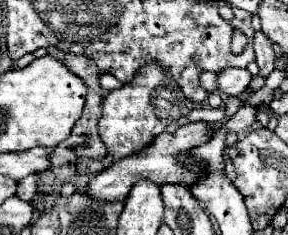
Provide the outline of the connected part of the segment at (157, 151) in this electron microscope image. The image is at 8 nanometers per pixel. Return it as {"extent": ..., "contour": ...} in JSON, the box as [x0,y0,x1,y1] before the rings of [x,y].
{"extent":[84,122,212,202],"contour":[[[192,122],[188,126],[178,128],[174,134],[160,134],[156,136],[156,140],[152,140],[152,144],[148,144],[148,148],[144,148],[144,152],[136,152],[136,156],[126,156],[124,160],[116,160],[110,168],[98,172],[92,176],[92,180],[88,182],[88,186],[84,188],[84,194],[92,200],[100,200],[100,202],[116,202],[116,200],[124,200],[130,192],[130,188],[140,180],[140,178],[150,178],[156,184],[164,184],[164,182],[172,182],[172,184],[192,184],[196,180],[196,176],[200,174],[200,170],[196,170],[196,166],[184,166],[176,160],[178,152],[188,152],[194,146],[204,144],[208,138],[212,136],[212,132],[208,130],[208,126],[204,122]]]}

